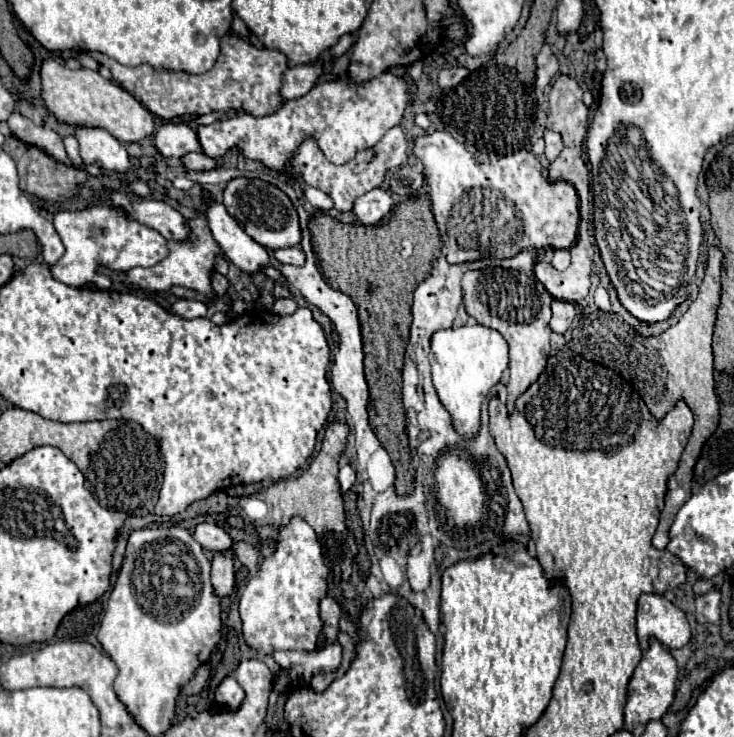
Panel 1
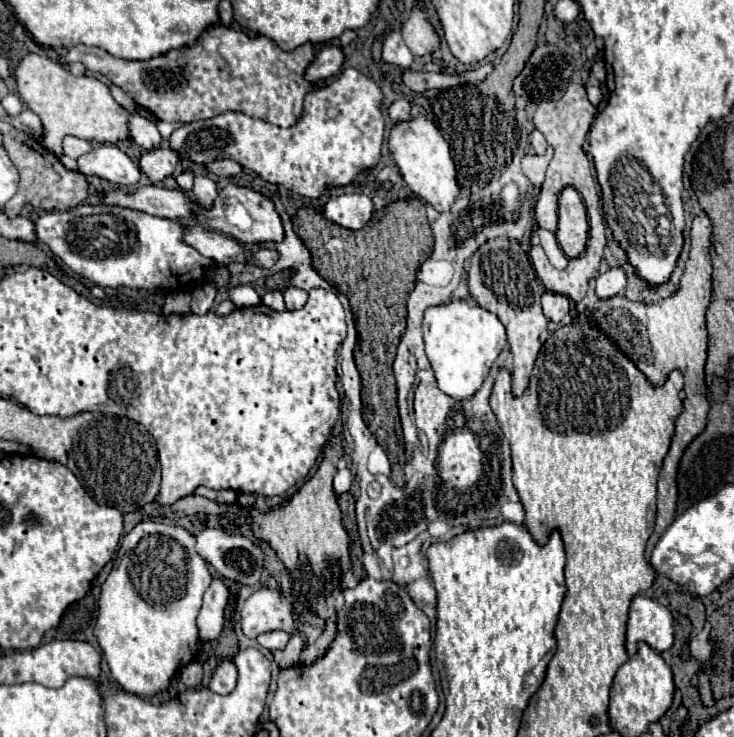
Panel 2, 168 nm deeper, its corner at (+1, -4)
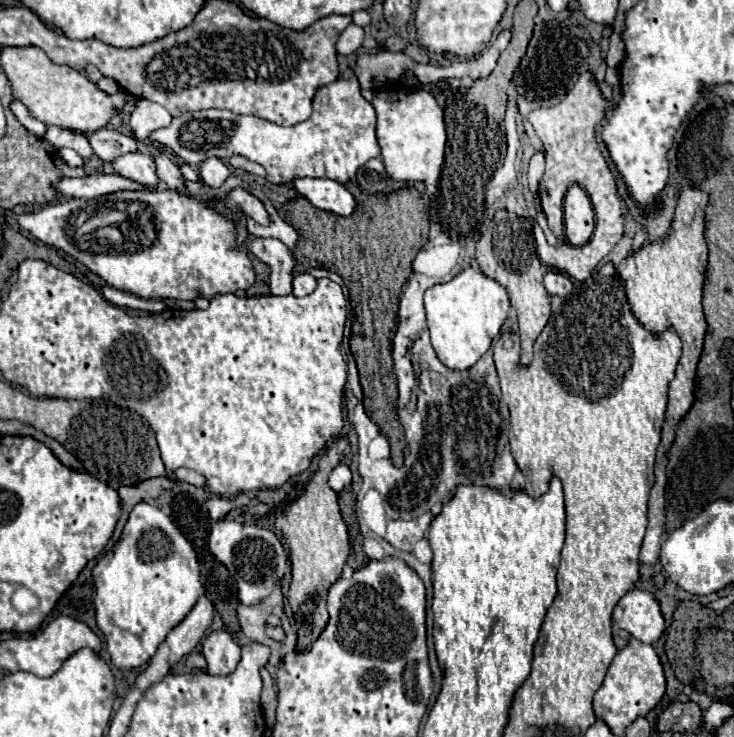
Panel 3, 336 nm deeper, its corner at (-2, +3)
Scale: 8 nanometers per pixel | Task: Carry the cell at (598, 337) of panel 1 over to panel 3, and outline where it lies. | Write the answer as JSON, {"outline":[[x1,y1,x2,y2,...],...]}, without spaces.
{"outline":[[690,186,680,190,672,228,670,234,662,242,650,242,642,248,628,254,620,266,618,274,626,284,626,296,634,316,640,324,652,332,662,332,668,326,674,326,678,336,682,338,682,356,680,364,676,366,676,376,668,390,668,408,662,426,662,440,656,452,656,466,654,476,656,482,650,490,648,500,648,526,642,540,640,562,654,564,660,556,660,538,664,534,664,488,666,488,666,452,674,442,676,426,684,418,684,414,694,404,694,376,696,364,702,354,702,342,706,334,706,320,702,314,702,286,704,286,704,272,708,266,708,248,704,242,704,208,708,204,708,194]]}

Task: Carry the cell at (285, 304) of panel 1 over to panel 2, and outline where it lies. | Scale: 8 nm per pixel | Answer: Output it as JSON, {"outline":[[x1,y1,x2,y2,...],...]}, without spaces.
{"outline":[[289,287,283,295,285,295,285,307,287,307,289,311,297,311,297,309,303,309,303,307,305,307,307,293,305,293,303,289]]}

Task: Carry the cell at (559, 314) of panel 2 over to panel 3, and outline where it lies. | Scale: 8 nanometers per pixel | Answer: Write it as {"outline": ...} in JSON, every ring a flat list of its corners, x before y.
{"outline":[[548,270,544,274,544,288,548,290,548,294,556,294,560,298,568,296,572,292,572,282,566,274,560,274,558,270]]}

